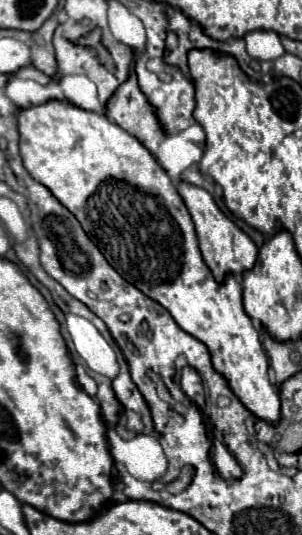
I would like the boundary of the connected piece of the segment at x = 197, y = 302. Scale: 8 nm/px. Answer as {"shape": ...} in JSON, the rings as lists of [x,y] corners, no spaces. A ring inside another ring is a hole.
{"shape":[[[48,101],[44,105],[20,109],[18,125],[22,161],[28,173],[46,185],[54,197],[76,215],[86,235],[100,247],[108,263],[128,283],[132,283],[150,299],[158,301],[170,311],[174,321],[186,333],[200,339],[208,347],[214,369],[226,377],[230,389],[238,395],[244,407],[268,423],[278,423],[280,395],[278,389],[268,381],[268,361],[260,343],[260,333],[252,325],[252,319],[246,315],[242,305],[240,275],[230,273],[222,283],[214,279],[212,271],[202,259],[192,217],[168,173],[156,163],[154,155],[136,137],[112,123],[104,113],[84,111],[64,101]]]}

